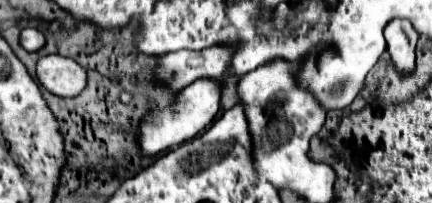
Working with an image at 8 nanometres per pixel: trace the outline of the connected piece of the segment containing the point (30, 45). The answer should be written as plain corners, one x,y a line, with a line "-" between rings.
28,27
28,29
24,29
22,35
20,35
20,43
22,43
22,47
24,47
26,51
38,51
38,49
42,49
42,47
46,45
46,37
44,37
42,31

